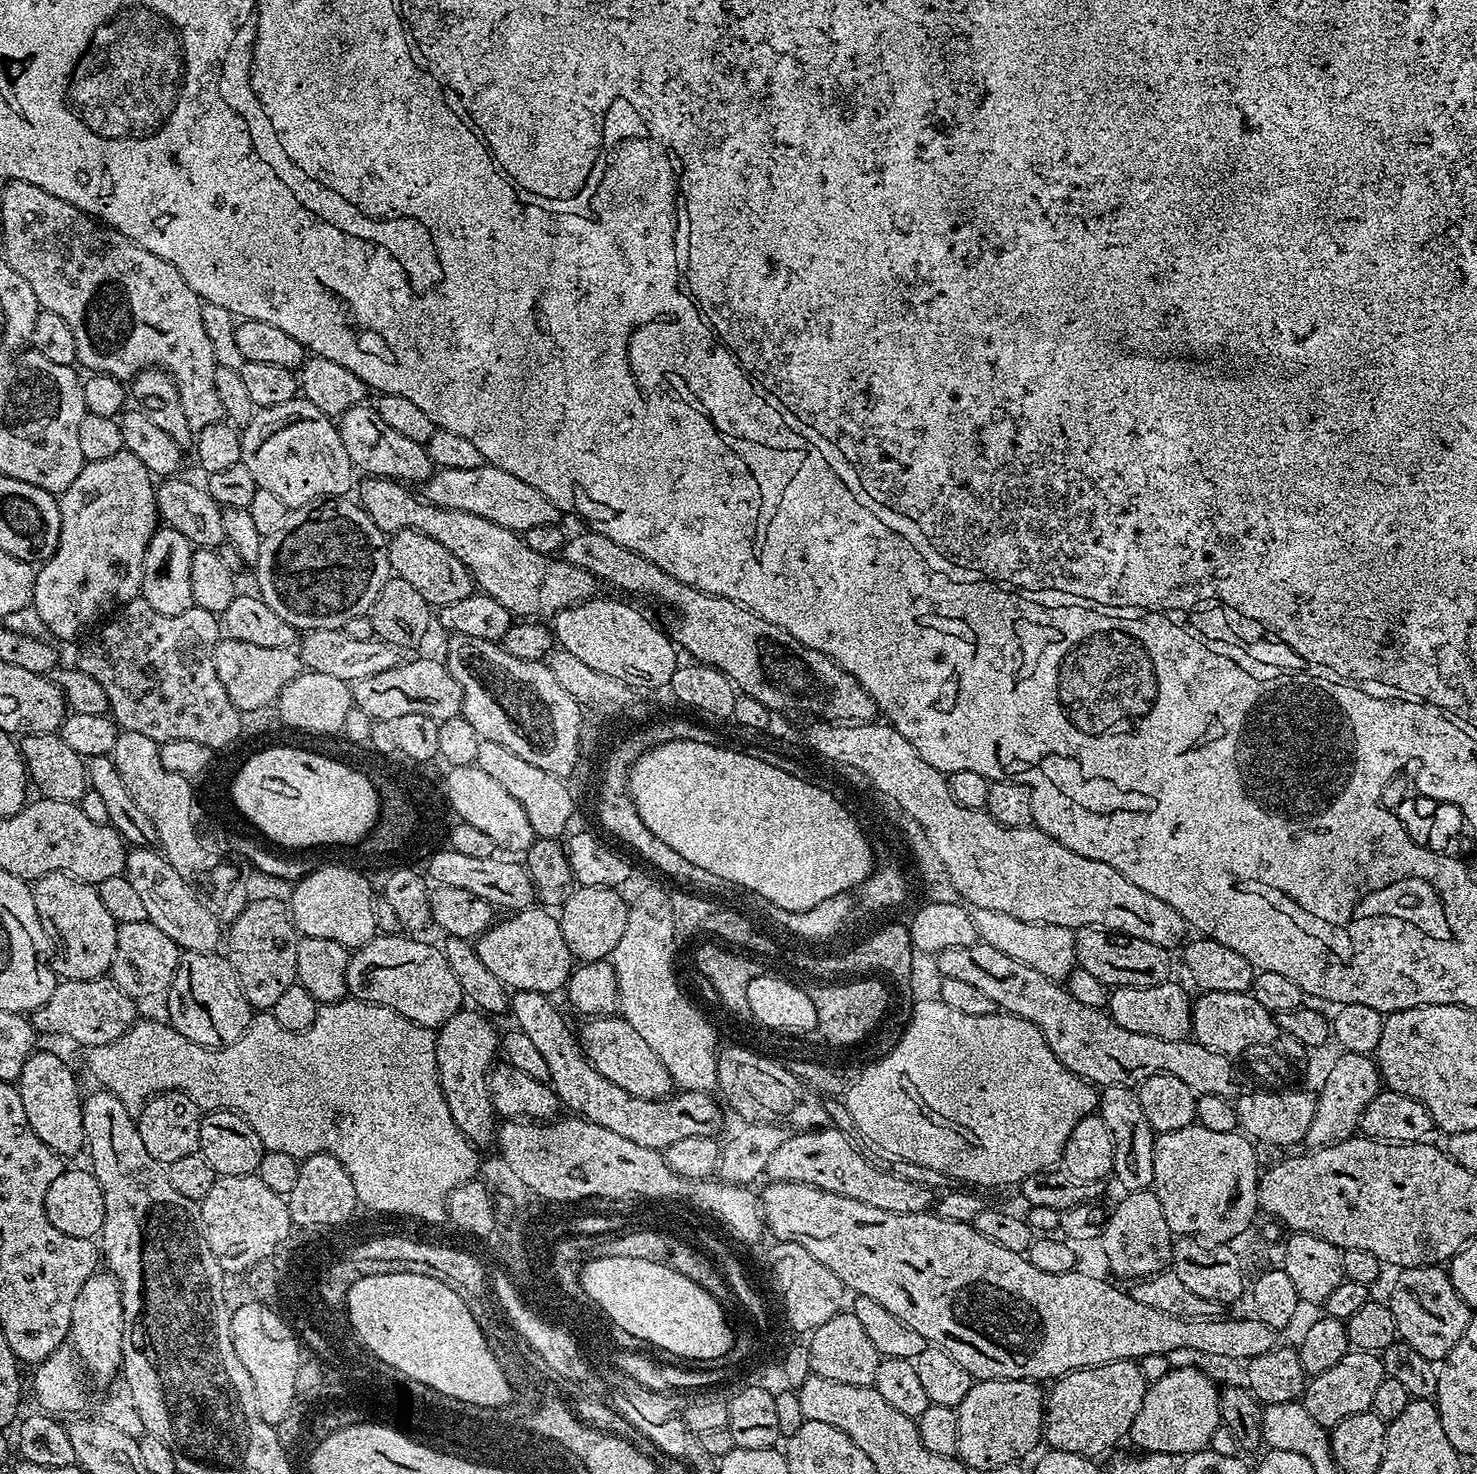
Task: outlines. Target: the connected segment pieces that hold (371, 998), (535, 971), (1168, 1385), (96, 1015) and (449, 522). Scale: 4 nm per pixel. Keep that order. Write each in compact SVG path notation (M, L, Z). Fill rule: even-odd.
M376 934L372 939L355 945L348 952L348 961L344 970L344 986L349 997L366 1000L369 1004L381 1004L383 1008L394 1010L399 1016L405 1016L410 1022L422 1028L435 1030L452 1015L456 996L461 995L458 982L454 982L454 974L450 966L446 966L446 958L439 947L427 944L424 940L415 940L415 935Z
M529 906L508 914L505 920L497 919L475 937L474 947L478 958L486 962L493 981L509 984L509 989L538 990L545 994L556 994L568 983L574 967L572 951L562 938L557 917L547 907Z
M1172 1366L1163 1376L1157 1376L1151 1382L1153 1384L1148 1389L1143 1389L1130 1416L1132 1429L1128 1436L1137 1444L1137 1449L1167 1450L1172 1454L1203 1449L1204 1439L1215 1430L1216 1424L1221 1423L1217 1389L1212 1389L1211 1382L1196 1368Z
M93 975L91 978L60 978L48 992L44 1001L35 1005L36 1013L30 1019L37 1029L44 1032L57 1032L60 1036L69 1036L76 1044L97 1043L96 1035L111 1022L120 1008L122 993L111 979Z
M368 476L360 484L360 497L358 503L364 509L369 521L377 520L380 524L396 524L392 526L403 526L412 528L415 532L426 534L434 538L434 542L442 542L458 562L472 576L475 587L479 591L490 594L494 602L502 602L506 610L516 618L536 618L540 611L555 614L561 608L571 606L581 599L591 599L597 595L596 586L598 579L590 574L582 566L574 566L570 561L557 558L552 554L545 554L538 550L530 550L526 542L517 533L509 528L498 526L478 514L470 514L466 510L452 510L443 508L438 504L431 504L426 498L415 496L401 481L389 480L387 476Z

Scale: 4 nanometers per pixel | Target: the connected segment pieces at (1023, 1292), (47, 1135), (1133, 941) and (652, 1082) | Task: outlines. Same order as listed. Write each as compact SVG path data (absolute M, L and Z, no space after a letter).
M778 1180L768 1182L764 1193L758 1196L758 1207L763 1223L773 1232L773 1237L781 1240L796 1240L798 1246L806 1246L822 1266L826 1266L836 1277L843 1282L849 1293L874 1298L874 1302L886 1306L894 1318L902 1318L910 1330L914 1330L931 1347L941 1348L962 1370L968 1372L969 1377L976 1380L1035 1380L1037 1382L1048 1382L1058 1376L1065 1376L1079 1368L1089 1368L1095 1364L1109 1364L1111 1360L1131 1360L1146 1355L1169 1354L1175 1348L1193 1348L1204 1356L1225 1356L1228 1360L1243 1361L1249 1356L1260 1354L1267 1348L1273 1347L1274 1330L1262 1322L1254 1322L1247 1318L1235 1320L1232 1316L1175 1316L1174 1314L1162 1314L1162 1310L1153 1310L1145 1306L1143 1302L1134 1302L1131 1291L1115 1288L1111 1279L1103 1280L1100 1276L1087 1276L1081 1270L1063 1272L1062 1274L1046 1274L1046 1270L1038 1270L1030 1266L1019 1252L1006 1250L1006 1246L998 1246L998 1242L990 1242L990 1238L982 1238L978 1230L972 1228L971 1223L950 1222L946 1218L936 1215L935 1211L925 1210L922 1212L891 1212L890 1210L878 1210L878 1206L866 1206L866 1202L858 1202L854 1198L846 1198L842 1194L830 1194L830 1190L815 1188L809 1184L799 1184L793 1180Z
M52 1052L35 1056L21 1063L20 1075L14 1081L26 1122L30 1130L34 1130L34 1134L38 1134L38 1138L42 1138L42 1142L46 1142L53 1153L81 1151L84 1131L72 1072L64 1065L63 1058Z
M1085 926L1075 929L1072 948L1076 951L1075 963L1090 970L1106 986L1125 984L1158 984L1165 979L1164 952L1161 945L1146 942L1146 938L1126 936L1123 932L1110 932L1106 928Z
M599 1014L585 1019L583 1023L580 1032L578 1028L580 1050L594 1066L594 1070L598 1070L598 1074L610 1078L614 1086L622 1086L622 1090L631 1096L659 1099L669 1095L673 1087L672 1075L654 1054L654 1050L650 1050L646 1038L642 1038L642 1034L638 1034L638 1030L634 1030L628 1020L616 1014Z

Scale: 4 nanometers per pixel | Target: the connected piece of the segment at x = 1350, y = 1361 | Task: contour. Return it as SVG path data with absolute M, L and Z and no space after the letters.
M1359 1350L1341 1352L1332 1366L1326 1366L1321 1372L1307 1377L1308 1385L1305 1386L1302 1397L1306 1414L1310 1414L1310 1418L1320 1424L1330 1426L1347 1416L1365 1411L1369 1407L1376 1381L1381 1379L1381 1376L1382 1369L1377 1353Z

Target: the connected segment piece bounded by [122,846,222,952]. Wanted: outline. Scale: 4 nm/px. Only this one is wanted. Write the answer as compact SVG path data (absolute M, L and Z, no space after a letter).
M136 846L132 853L125 855L122 860L122 875L134 886L146 919L177 949L194 950L195 952L214 952L222 944L222 924L216 921L214 913L210 912L196 898L193 887L181 876L170 862L166 862L159 851L151 852L148 846Z

